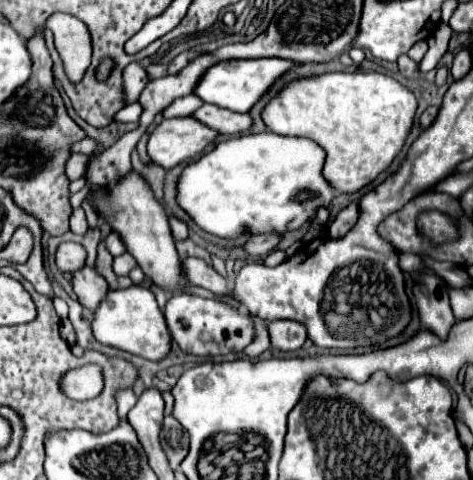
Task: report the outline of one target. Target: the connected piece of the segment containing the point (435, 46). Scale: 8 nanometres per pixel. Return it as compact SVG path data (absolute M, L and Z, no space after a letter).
M443 22L439 24L439 28L427 39L428 51L425 54L425 58L421 60L421 64L419 64L419 72L425 74L425 72L429 72L429 70L433 70L437 66L441 56L448 51L448 44L452 33L453 31L447 24L443 24Z

